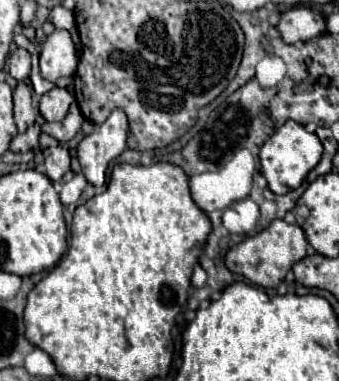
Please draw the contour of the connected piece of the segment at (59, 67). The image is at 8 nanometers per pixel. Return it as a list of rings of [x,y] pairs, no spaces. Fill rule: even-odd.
[[[54,30],[40,52],[40,74],[42,78],[56,82],[62,76],[72,76],[76,72],[76,50],[68,30]]]

